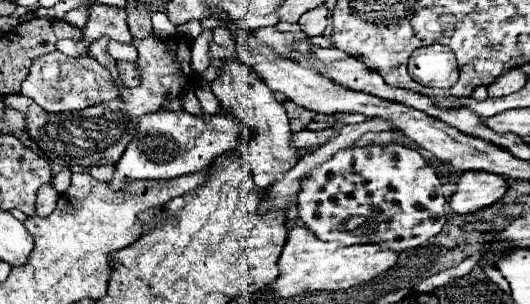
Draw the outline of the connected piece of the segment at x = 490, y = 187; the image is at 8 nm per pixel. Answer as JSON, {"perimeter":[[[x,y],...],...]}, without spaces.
{"perimeter":[[[464,172],[456,178],[456,192],[450,198],[450,208],[456,214],[472,214],[504,198],[508,180],[490,172]]]}

